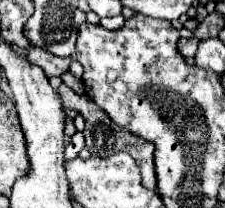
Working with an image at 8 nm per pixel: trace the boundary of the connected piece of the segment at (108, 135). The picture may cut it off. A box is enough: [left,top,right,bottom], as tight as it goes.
[56,84,156,190]

